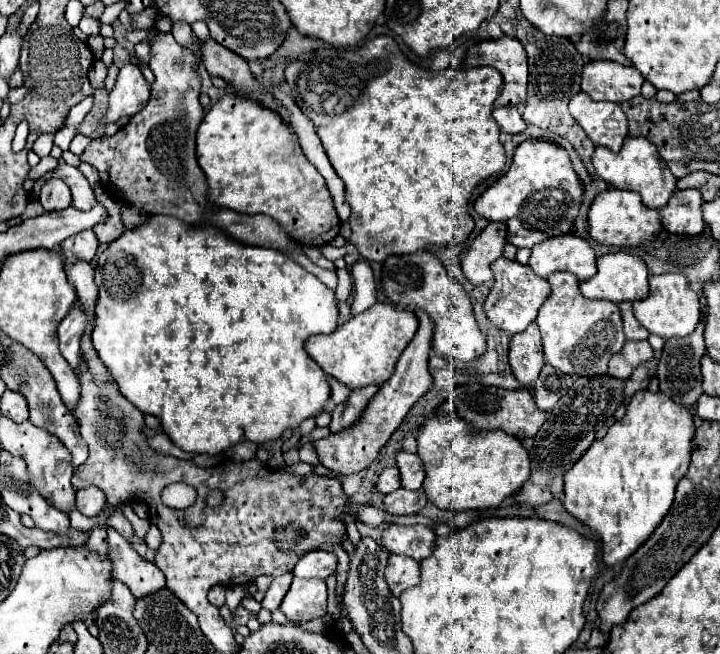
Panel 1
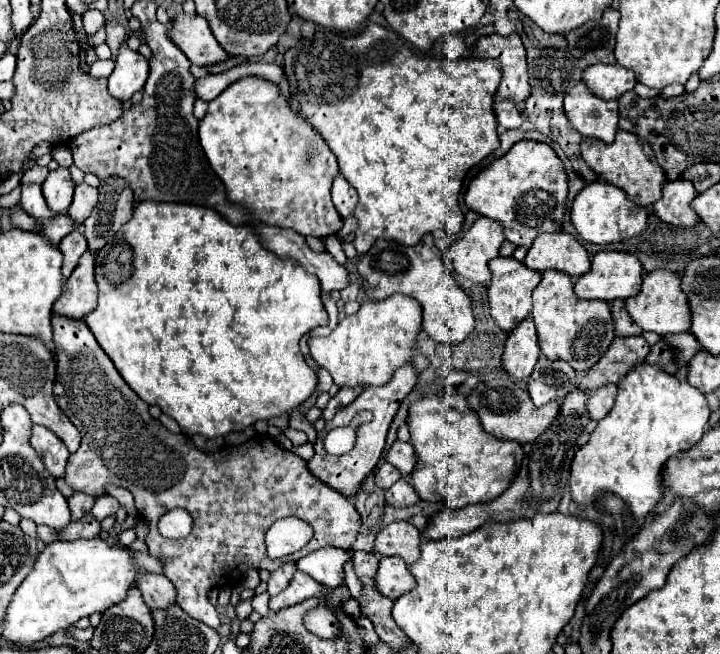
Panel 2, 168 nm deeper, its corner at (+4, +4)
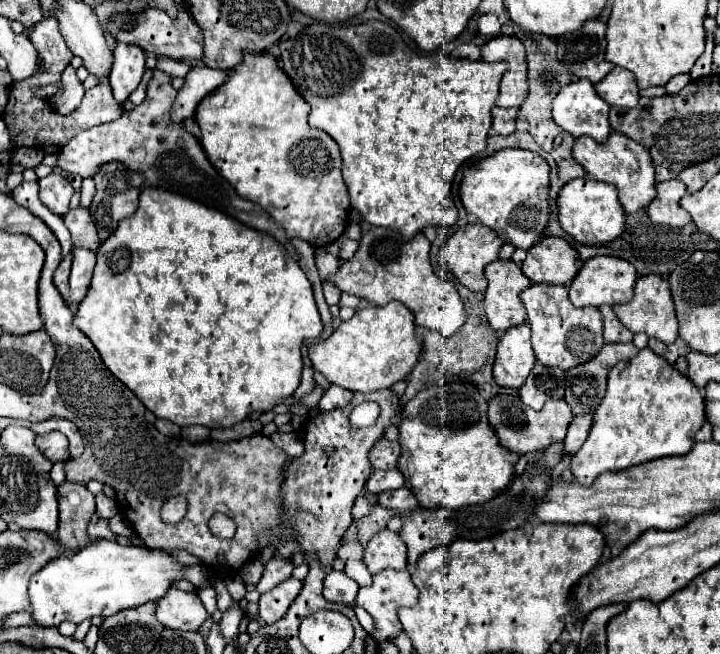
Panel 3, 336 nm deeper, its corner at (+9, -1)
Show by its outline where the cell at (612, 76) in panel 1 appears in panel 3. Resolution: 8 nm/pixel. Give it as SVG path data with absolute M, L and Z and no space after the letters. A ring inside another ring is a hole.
M614 67L612 73L608 73L608 77L604 77L604 81L596 83L596 93L608 101L608 105L612 107L636 107L638 105L638 85L636 85L636 77L632 77L632 73L628 73L626 69Z

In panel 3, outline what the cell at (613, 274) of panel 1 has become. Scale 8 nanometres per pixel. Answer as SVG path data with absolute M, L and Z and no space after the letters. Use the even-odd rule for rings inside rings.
M592 257L584 263L584 267L576 273L574 281L570 283L570 301L576 307L600 307L600 305L618 305L626 303L632 299L634 293L634 283L636 283L636 269L632 263L620 259L620 257Z

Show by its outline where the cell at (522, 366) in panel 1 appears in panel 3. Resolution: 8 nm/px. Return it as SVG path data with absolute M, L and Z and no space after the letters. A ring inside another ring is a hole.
M528 323L516 325L504 333L498 341L496 361L494 361L494 381L502 387L518 389L524 385L528 373L534 367L534 349L530 343Z

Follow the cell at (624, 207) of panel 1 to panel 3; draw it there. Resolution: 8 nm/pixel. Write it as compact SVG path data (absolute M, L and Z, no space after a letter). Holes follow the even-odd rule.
M588 177L572 179L566 185L562 185L556 205L560 227L582 245L602 245L614 241L624 233L626 215L612 185L602 185L600 181L592 181Z

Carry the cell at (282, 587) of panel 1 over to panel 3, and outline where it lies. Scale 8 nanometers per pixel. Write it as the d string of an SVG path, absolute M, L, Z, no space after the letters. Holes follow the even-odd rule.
M272 557L266 567L264 567L264 573L262 573L262 579L258 581L256 585L256 591L258 593L266 593L268 589L272 589L276 583L280 581L286 581L294 571L294 563L290 559L282 559L282 557Z

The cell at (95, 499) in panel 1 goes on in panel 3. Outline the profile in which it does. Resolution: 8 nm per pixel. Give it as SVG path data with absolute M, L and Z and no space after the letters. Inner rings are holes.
M64 481L58 487L58 503L60 503L58 539L72 551L88 547L92 541L86 529L90 517L96 513L94 495L80 483Z

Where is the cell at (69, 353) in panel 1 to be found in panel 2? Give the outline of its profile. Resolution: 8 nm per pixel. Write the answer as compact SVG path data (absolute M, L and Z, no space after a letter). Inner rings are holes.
M87 252L87 256L79 260L75 272L67 278L63 294L53 306L53 312L57 316L83 320L87 314L93 312L97 304L97 286L93 280L93 266L95 266L95 258Z

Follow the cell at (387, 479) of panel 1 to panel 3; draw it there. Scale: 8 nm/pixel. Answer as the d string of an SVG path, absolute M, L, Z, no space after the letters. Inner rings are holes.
M374 469L366 481L366 489L370 493L382 493L382 491L400 489L400 487L404 487L404 479L398 469L388 469L388 471Z

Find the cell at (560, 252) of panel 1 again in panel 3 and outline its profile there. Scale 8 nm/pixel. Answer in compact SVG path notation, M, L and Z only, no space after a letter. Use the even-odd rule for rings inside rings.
M544 237L528 251L522 263L522 273L532 283L570 285L578 271L576 259L578 251L566 239Z

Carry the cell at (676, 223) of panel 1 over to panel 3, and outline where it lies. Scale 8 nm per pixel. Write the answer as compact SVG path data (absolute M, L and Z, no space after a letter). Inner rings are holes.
M670 179L656 183L656 199L646 207L652 223L662 223L670 227L684 227L692 219L684 209L680 209L680 197L686 195L686 185L680 179Z

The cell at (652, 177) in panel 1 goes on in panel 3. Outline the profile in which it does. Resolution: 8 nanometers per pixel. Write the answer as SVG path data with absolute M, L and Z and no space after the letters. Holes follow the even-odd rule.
M612 131L604 143L592 141L592 137L578 137L572 147L572 157L576 159L576 163L584 167L590 179L614 185L618 189L618 199L626 213L634 213L646 207L652 201L652 197L656 197L656 189L654 189L656 179L654 179L650 153L640 143L636 143L634 139L622 133Z

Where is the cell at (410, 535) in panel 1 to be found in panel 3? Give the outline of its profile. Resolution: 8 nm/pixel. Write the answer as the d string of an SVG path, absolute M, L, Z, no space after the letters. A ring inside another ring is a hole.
M384 529L364 547L364 563L372 575L384 569L406 569L406 545L398 533Z

